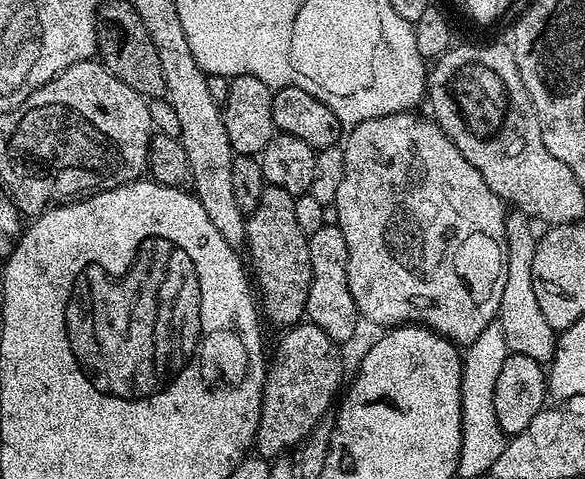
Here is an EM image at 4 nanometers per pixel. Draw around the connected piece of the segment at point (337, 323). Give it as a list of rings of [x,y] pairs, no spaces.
[[[323,226],[318,228],[318,232],[308,235],[308,251],[312,283],[308,293],[307,321],[322,328],[322,332],[326,332],[326,336],[330,336],[332,342],[348,342],[355,336],[356,325],[361,325],[362,319],[356,310],[354,296],[348,283],[346,236],[342,236],[339,226]]]

